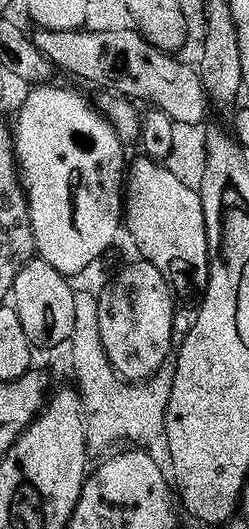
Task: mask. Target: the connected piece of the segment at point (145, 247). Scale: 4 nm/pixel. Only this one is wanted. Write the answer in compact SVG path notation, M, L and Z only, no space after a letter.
M146 155L130 162L126 174L127 196L123 201L123 213L127 218L127 233L133 236L137 249L144 260L150 261L173 286L178 298L193 297L204 294L209 288L209 240L207 239L207 223L203 215L203 203L200 192L179 181L168 166L156 162Z

